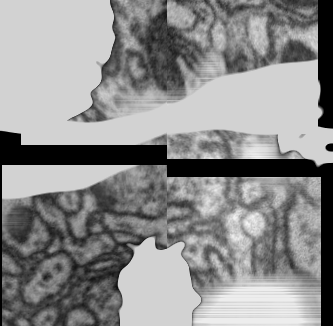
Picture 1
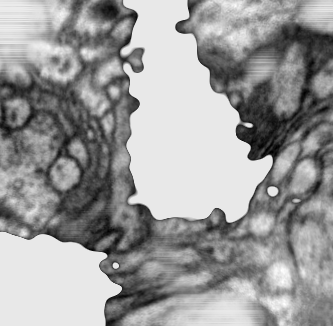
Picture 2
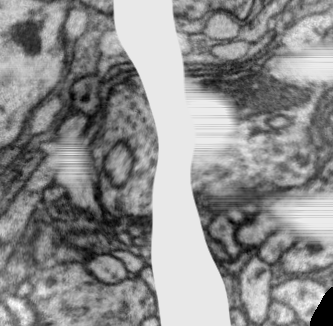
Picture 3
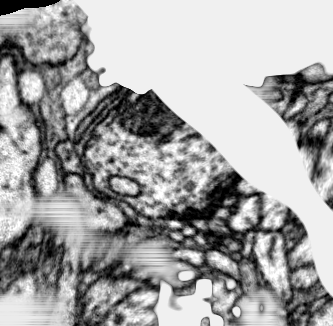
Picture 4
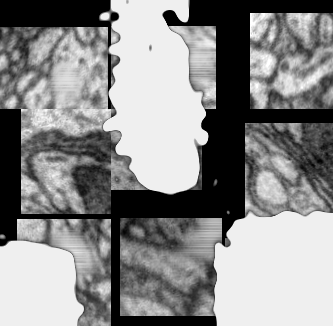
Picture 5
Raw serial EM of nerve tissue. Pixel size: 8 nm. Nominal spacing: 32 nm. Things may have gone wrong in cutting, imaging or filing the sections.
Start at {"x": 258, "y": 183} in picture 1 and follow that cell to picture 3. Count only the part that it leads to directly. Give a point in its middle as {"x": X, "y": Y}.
{"x": 72, "y": 126}

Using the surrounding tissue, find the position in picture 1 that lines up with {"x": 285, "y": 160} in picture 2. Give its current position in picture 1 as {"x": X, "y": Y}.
{"x": 173, "y": 13}

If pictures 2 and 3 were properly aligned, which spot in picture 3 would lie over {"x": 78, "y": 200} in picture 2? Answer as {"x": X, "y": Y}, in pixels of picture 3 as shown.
{"x": 79, "y": 248}

